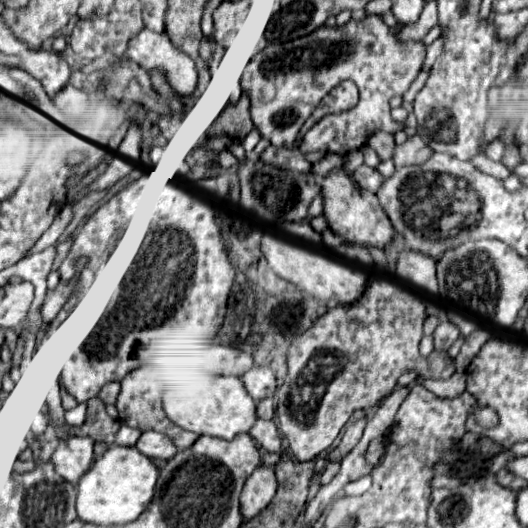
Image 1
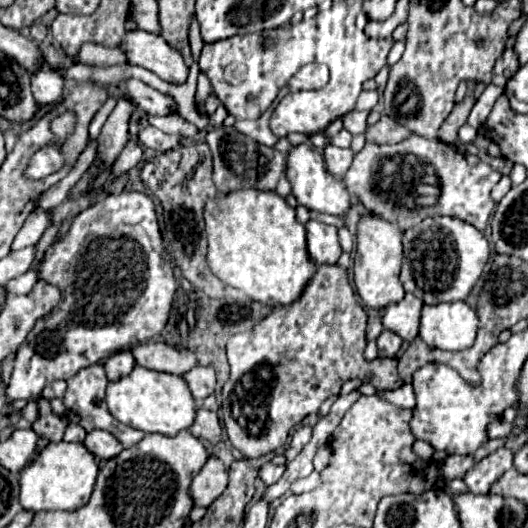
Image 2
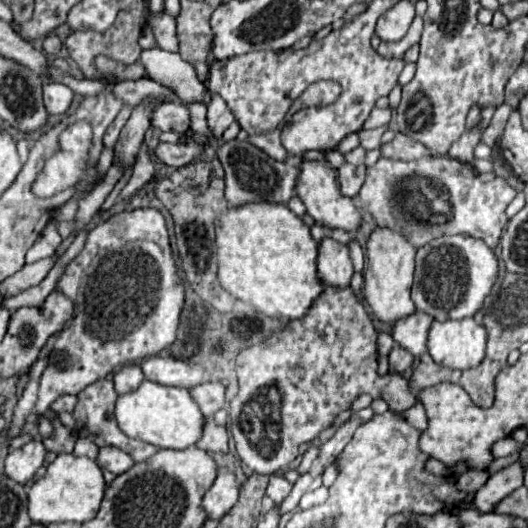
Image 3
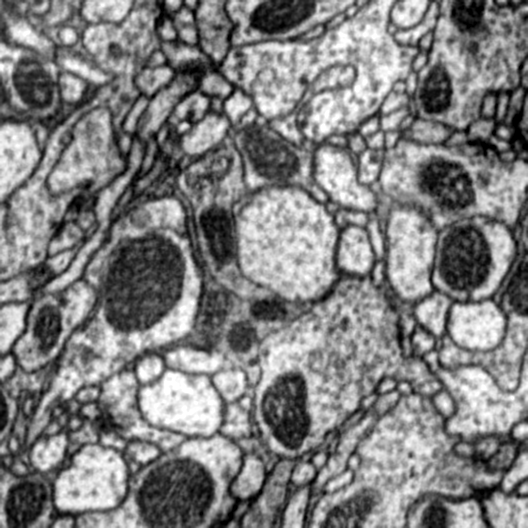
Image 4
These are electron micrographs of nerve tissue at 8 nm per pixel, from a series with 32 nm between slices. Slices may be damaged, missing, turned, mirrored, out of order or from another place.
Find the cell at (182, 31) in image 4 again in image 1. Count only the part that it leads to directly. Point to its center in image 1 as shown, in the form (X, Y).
(156, 5)

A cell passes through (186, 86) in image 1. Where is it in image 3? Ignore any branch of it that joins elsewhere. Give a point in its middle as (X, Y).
(169, 70)

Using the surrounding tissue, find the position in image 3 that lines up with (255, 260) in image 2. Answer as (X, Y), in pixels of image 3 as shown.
(267, 277)

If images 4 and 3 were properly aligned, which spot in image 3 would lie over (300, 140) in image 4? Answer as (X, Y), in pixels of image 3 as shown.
(281, 154)

